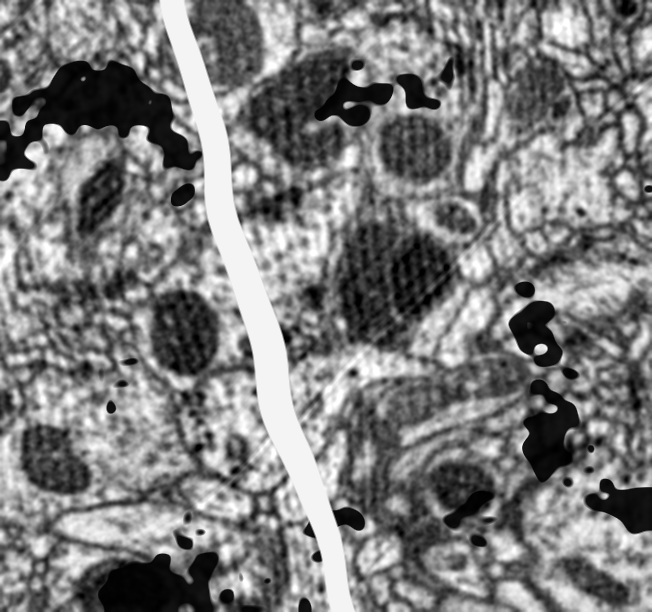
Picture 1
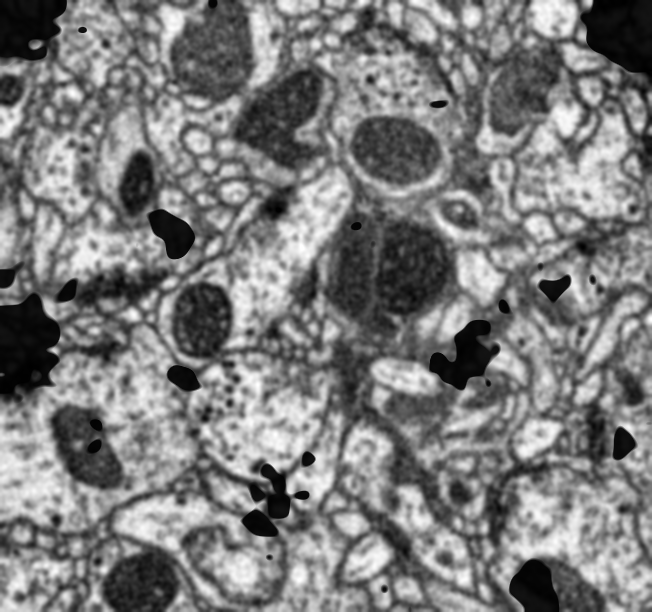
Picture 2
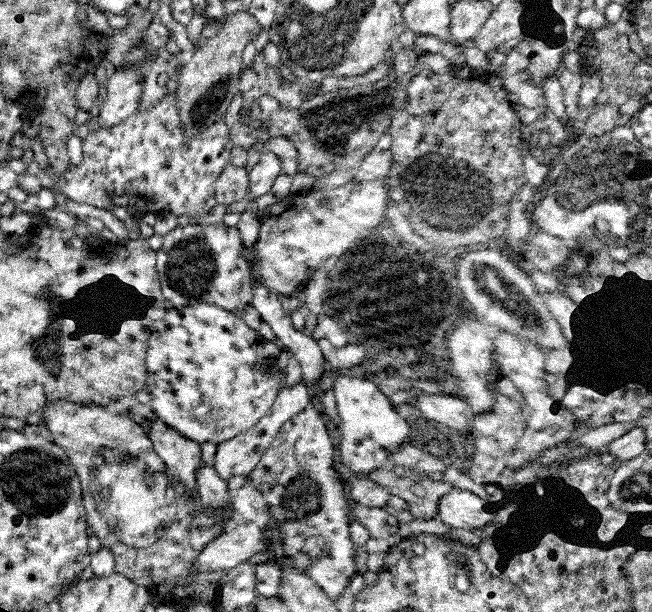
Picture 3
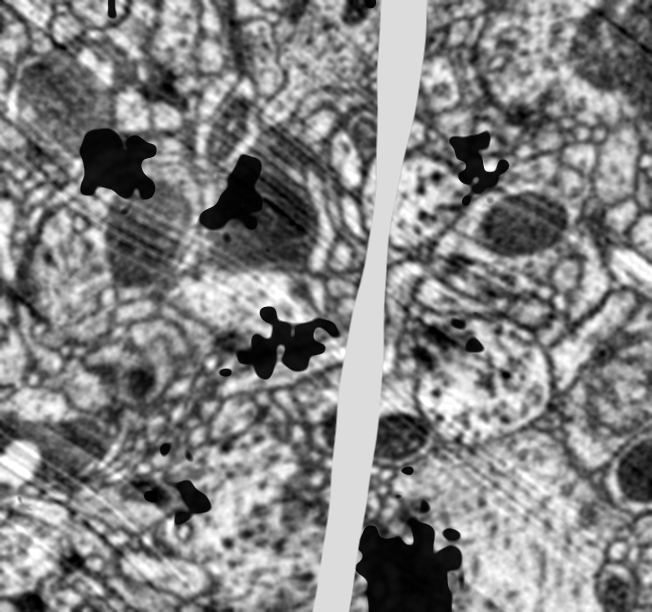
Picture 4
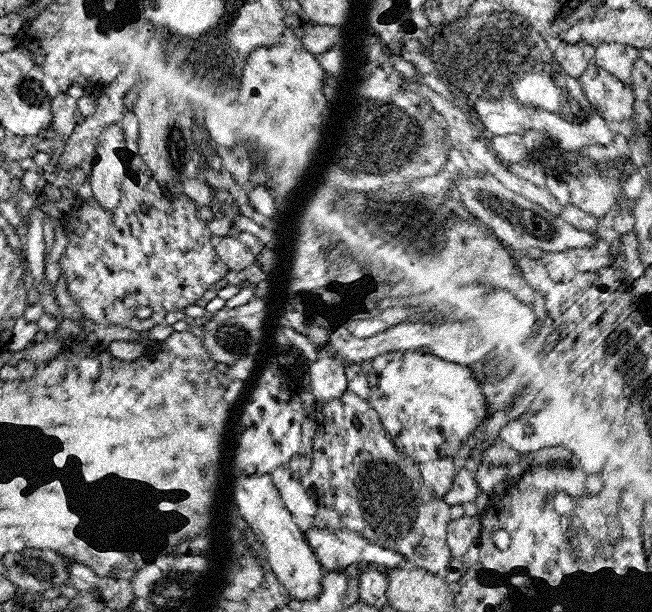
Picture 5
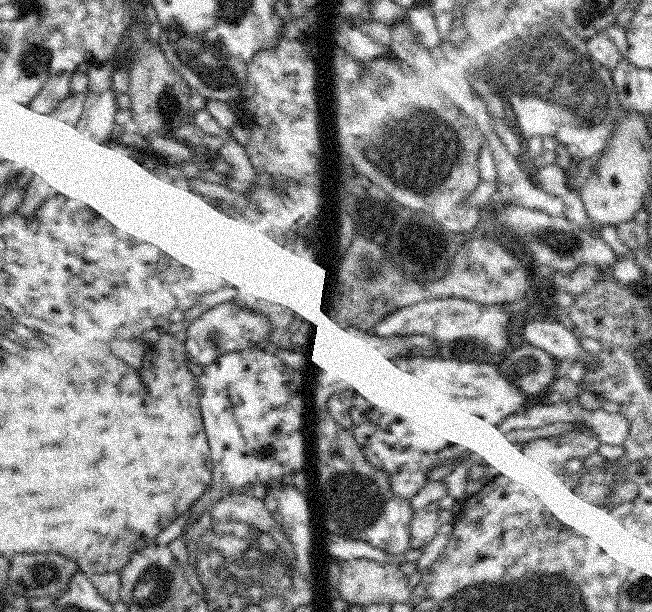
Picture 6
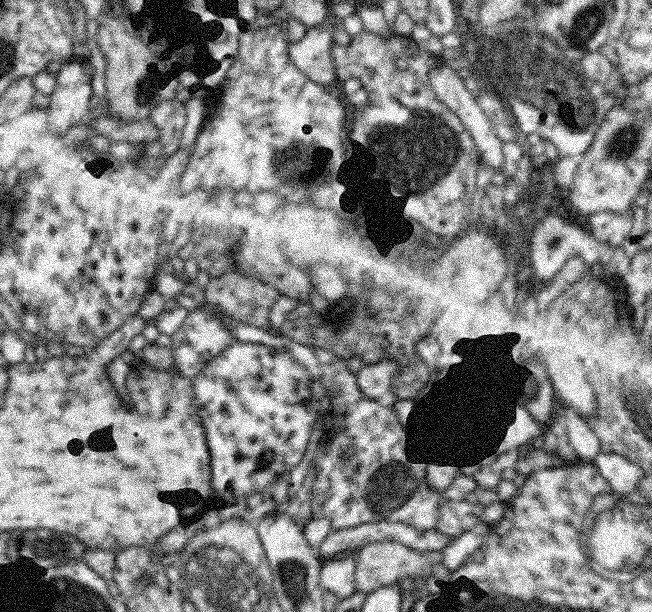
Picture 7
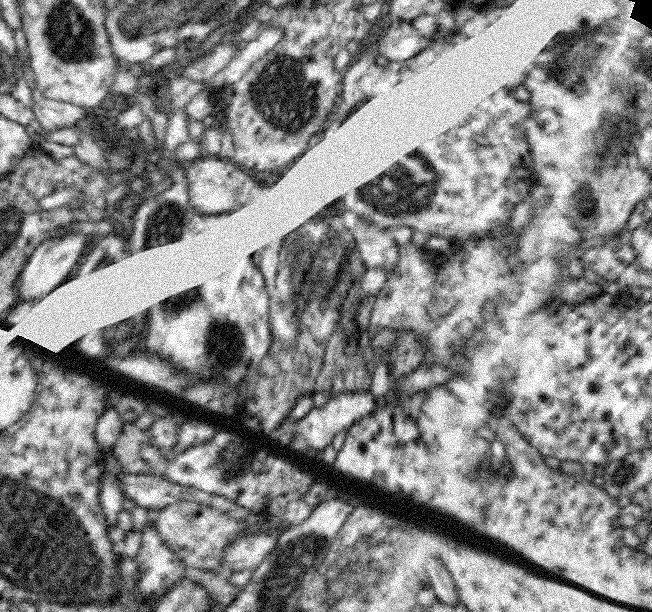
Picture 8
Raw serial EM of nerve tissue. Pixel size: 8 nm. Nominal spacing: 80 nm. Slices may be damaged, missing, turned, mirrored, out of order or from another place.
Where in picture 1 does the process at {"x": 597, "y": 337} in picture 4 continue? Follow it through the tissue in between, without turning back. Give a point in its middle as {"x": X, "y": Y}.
{"x": 208, "y": 495}

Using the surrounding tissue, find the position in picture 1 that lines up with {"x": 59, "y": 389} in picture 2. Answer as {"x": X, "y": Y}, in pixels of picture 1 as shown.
{"x": 33, "y": 406}

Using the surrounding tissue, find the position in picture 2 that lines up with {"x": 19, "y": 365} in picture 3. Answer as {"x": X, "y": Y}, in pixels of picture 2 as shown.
{"x": 81, "y": 492}

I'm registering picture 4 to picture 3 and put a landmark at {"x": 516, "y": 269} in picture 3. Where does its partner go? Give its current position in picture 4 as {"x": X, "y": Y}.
{"x": 197, "y": 142}

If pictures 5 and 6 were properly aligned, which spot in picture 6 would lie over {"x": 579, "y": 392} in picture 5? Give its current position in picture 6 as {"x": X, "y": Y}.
{"x": 617, "y": 391}

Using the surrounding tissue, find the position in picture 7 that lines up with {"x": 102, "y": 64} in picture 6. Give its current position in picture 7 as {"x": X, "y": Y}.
{"x": 69, "y": 61}

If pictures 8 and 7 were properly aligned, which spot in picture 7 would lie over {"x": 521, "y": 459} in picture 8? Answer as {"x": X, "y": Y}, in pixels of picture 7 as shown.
{"x": 114, "y": 351}

